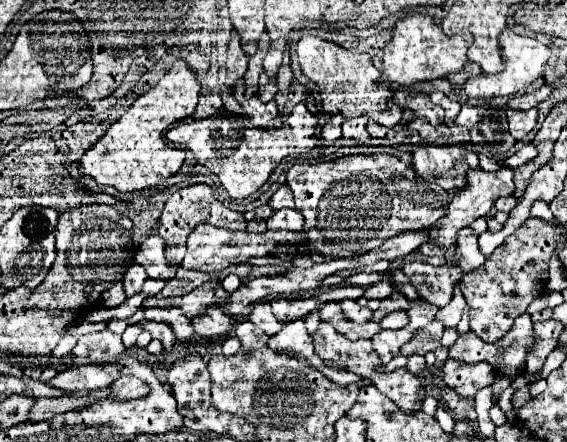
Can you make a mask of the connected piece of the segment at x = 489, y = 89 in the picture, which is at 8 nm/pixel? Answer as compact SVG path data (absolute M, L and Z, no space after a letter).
M504 28L504 32L498 36L498 44L502 48L502 60L504 60L504 70L498 74L478 74L478 76L470 76L464 84L464 92L468 94L468 98L492 98L492 96L508 96L514 94L518 90L524 90L526 86L530 86L538 76L542 76L544 64L550 56L550 48L546 44L542 44L536 38L528 38L528 36L518 36L516 32L512 32L510 28Z

